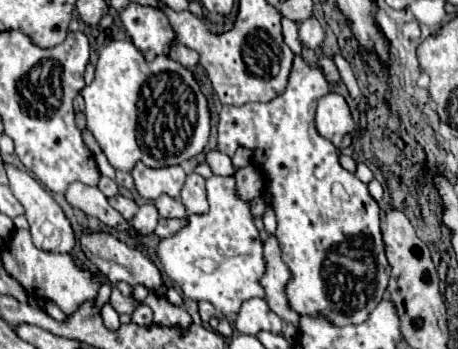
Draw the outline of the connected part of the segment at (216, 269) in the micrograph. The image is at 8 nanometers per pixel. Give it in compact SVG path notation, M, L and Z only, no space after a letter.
M212 176L210 180L206 180L206 190L208 190L208 202L210 202L208 214L188 216L186 228L182 228L178 234L174 234L170 238L164 238L158 244L158 258L160 258L168 278L182 290L182 294L186 298L196 300L196 302L206 300L222 314L236 314L244 300L264 298L264 290L258 282L258 278L266 270L266 262L262 258L262 242L260 242L260 234L254 226L252 214L250 214L250 204L236 196L234 178Z

